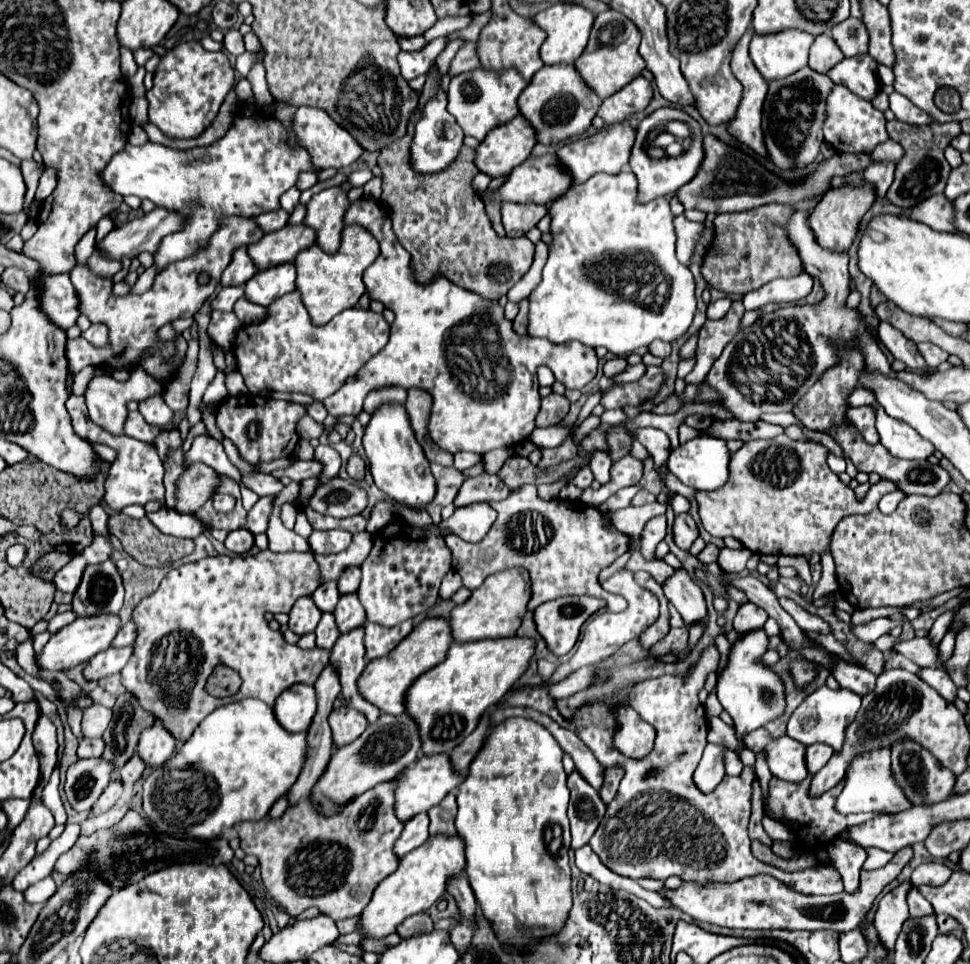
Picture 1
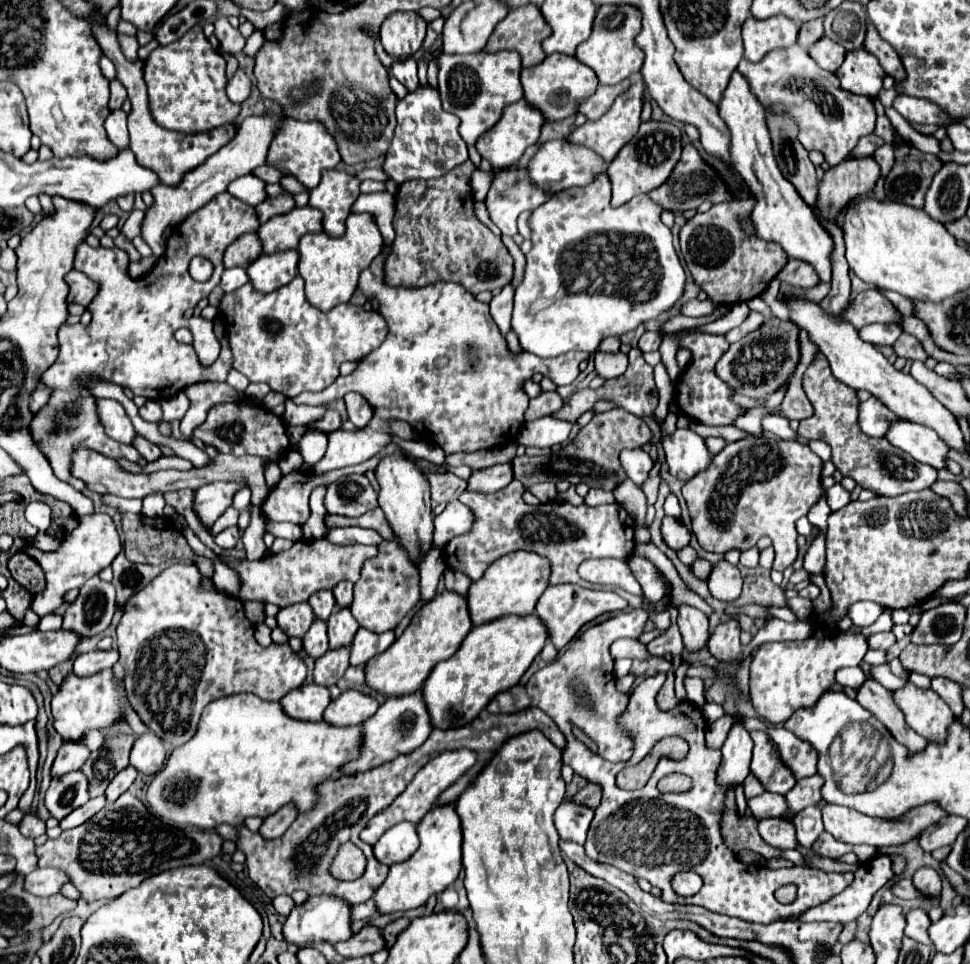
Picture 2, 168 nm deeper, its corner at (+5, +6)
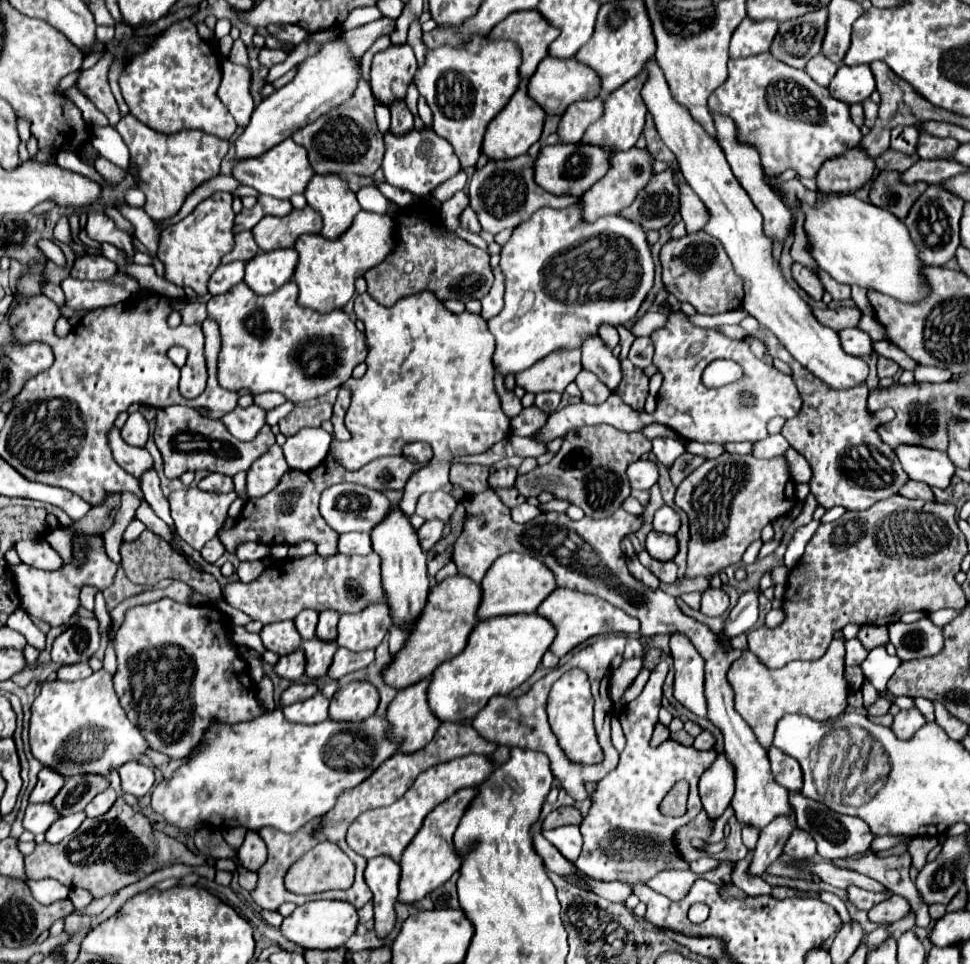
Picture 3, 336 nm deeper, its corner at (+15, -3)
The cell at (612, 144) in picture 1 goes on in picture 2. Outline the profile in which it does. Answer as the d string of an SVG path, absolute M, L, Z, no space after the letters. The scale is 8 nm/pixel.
M636 79L628 91L624 91L622 95L618 95L618 99L614 101L614 105L608 109L608 113L604 117L600 117L598 121L586 121L582 127L576 127L570 133L570 141L578 143L578 145L586 145L590 149L596 149L596 153L602 155L602 159L606 163L610 163L618 151L638 133L640 127L640 113L642 113L642 105L644 105L644 91L646 85L642 79Z

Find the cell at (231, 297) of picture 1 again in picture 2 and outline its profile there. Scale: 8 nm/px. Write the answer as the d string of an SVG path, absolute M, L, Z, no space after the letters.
M242 267L224 269L224 273L222 273L222 281L220 281L220 287L224 289L224 293L228 293L228 291L234 291L234 289L242 287L244 283L248 283L246 269L242 269Z

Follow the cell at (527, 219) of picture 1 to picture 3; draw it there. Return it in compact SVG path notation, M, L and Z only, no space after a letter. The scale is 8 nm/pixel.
M528 154L504 160L504 162L488 162L484 168L476 170L470 180L470 206L478 214L478 220L482 228L490 234L498 234L504 228L516 228L524 220L528 220L538 208L550 206L550 208L566 208L572 204L572 196L552 196L544 192L540 186L532 180L532 166L534 158Z

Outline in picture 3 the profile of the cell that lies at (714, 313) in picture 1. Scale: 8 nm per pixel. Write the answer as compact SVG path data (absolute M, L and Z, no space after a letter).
M648 312L644 314L634 326L632 326L632 332L636 336L650 336L656 328L664 328L664 324L668 322L668 316L662 314L662 312Z

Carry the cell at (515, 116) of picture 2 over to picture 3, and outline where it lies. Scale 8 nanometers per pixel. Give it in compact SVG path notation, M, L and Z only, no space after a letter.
M522 80L518 90L514 92L512 100L508 102L508 108L504 108L504 112L500 112L500 116L496 116L492 120L492 124L488 124L488 132L486 132L484 144L482 144L482 154L486 154L488 160L508 160L508 158L526 154L528 148L534 142L538 142L538 138L542 134L542 126L544 126L544 110L540 106L536 106L536 102L532 98L528 98L526 80Z

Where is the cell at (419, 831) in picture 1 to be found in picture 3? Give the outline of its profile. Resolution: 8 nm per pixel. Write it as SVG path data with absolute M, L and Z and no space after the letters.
M380 854L376 858L368 860L368 866L364 870L364 878L368 888L374 894L374 928L380 938L384 938L394 922L394 902L398 896L398 880L400 880L400 866L386 854Z

